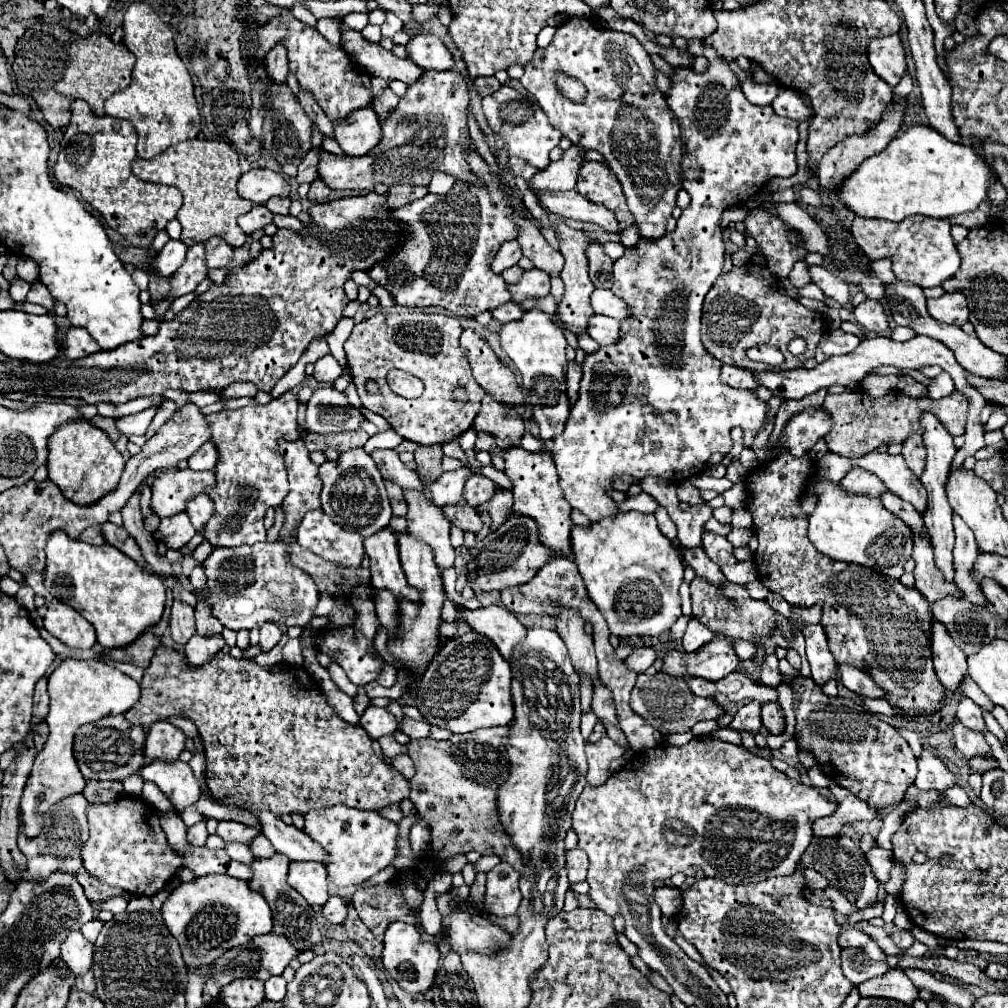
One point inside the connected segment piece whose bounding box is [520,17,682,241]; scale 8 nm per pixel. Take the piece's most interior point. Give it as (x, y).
(624, 116)

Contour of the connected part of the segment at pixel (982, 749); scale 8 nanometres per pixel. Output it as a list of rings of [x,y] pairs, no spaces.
[[[954,723],[954,743],[956,743],[956,749],[966,759],[972,759],[972,757],[978,757],[978,755],[982,755],[986,759],[994,757],[984,735],[972,733],[970,729],[964,729],[964,725],[960,725],[960,723]]]

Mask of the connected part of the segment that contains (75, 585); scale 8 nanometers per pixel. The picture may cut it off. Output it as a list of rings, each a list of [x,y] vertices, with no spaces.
[[[52,533],[46,545],[48,563],[44,569],[46,589],[62,603],[72,605],[94,625],[96,639],[104,649],[128,647],[150,625],[156,625],[164,613],[164,581],[140,567],[136,561],[110,545],[84,545],[66,533]]]

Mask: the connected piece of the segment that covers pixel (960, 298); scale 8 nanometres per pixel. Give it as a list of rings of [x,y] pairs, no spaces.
[[[944,293],[938,299],[928,299],[926,307],[928,307],[928,315],[940,323],[950,323],[960,327],[968,321],[966,297],[962,293]]]

